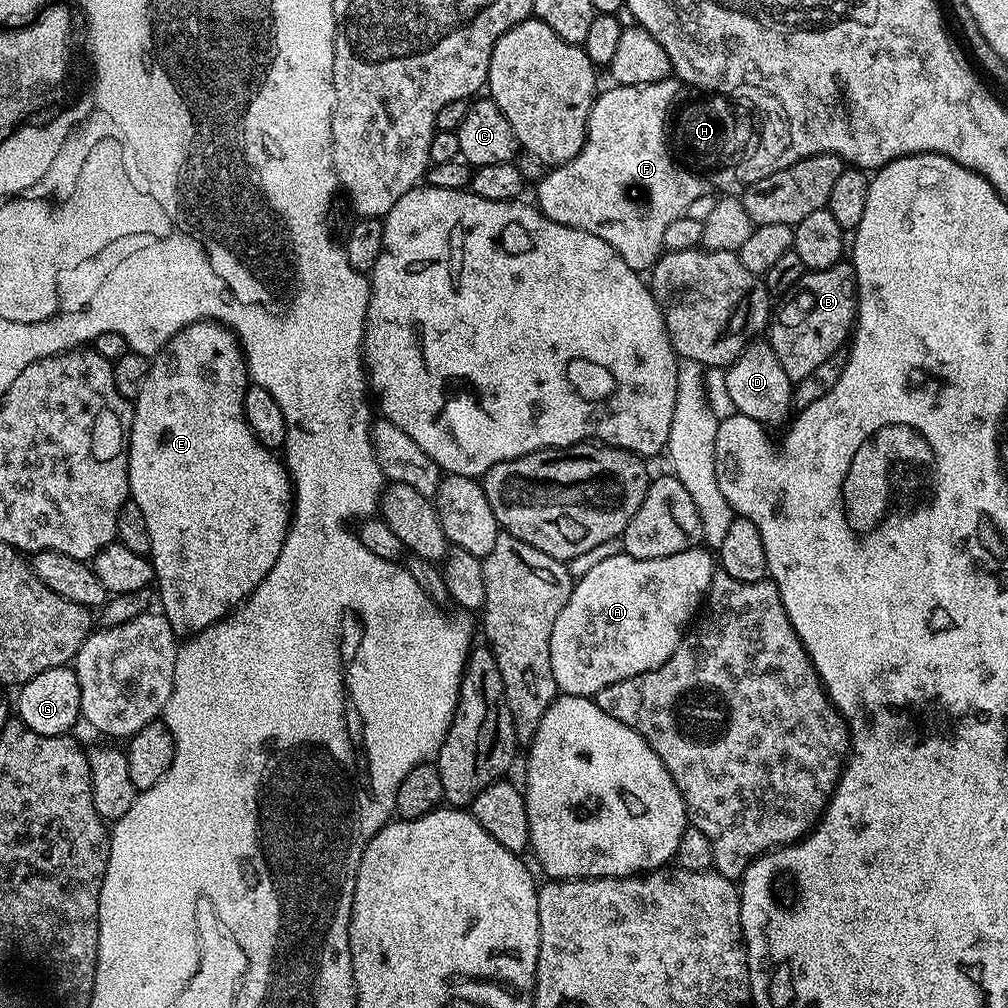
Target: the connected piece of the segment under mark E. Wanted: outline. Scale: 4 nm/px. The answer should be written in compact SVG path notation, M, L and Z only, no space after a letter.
M199 320L196 324L187 324L165 348L151 357L146 383L142 386L142 394L134 402L132 410L132 433L128 435L128 491L130 498L138 502L142 515L146 518L146 526L150 529L150 546L152 551L152 571L155 587L160 587L158 604L162 614L170 622L177 637L184 638L206 630L225 616L236 611L270 574L274 562L278 562L278 554L282 554L282 546L286 542L288 523L292 521L292 481L288 479L288 470L283 459L273 449L262 446L258 438L250 430L244 417L244 392L250 383L248 366L244 362L244 354L240 351L240 342L230 328L210 320Z

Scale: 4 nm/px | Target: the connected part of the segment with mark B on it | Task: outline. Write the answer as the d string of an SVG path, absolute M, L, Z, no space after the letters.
M848 262L835 264L826 270L805 271L803 278L779 304L780 309L777 312L775 309L770 320L772 353L778 362L782 362L782 370L786 370L791 380L799 382L814 374L814 370L818 370L826 358L837 355L845 347L856 322L856 272Z

